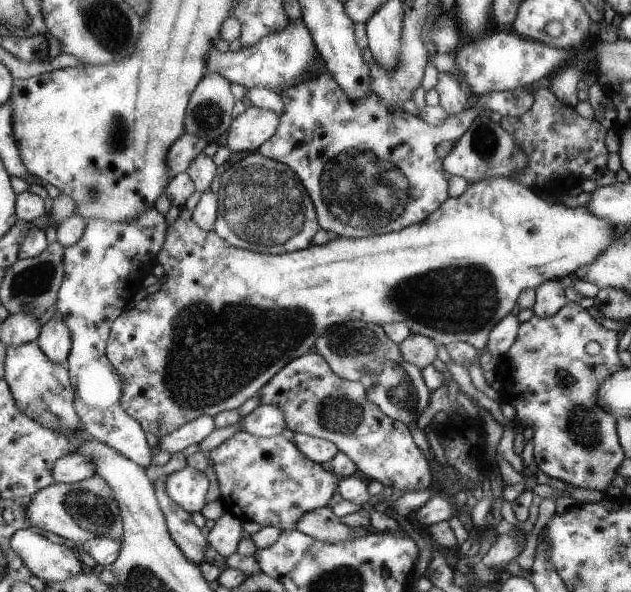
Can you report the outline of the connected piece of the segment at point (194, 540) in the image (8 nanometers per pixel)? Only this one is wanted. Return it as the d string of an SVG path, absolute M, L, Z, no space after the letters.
M160 476L155 481L157 499L164 510L165 519L168 520L169 533L177 546L184 551L185 558L189 558L193 564L204 562L205 550L207 550L208 538L192 520L192 514L185 511L175 500L169 496L168 478Z

